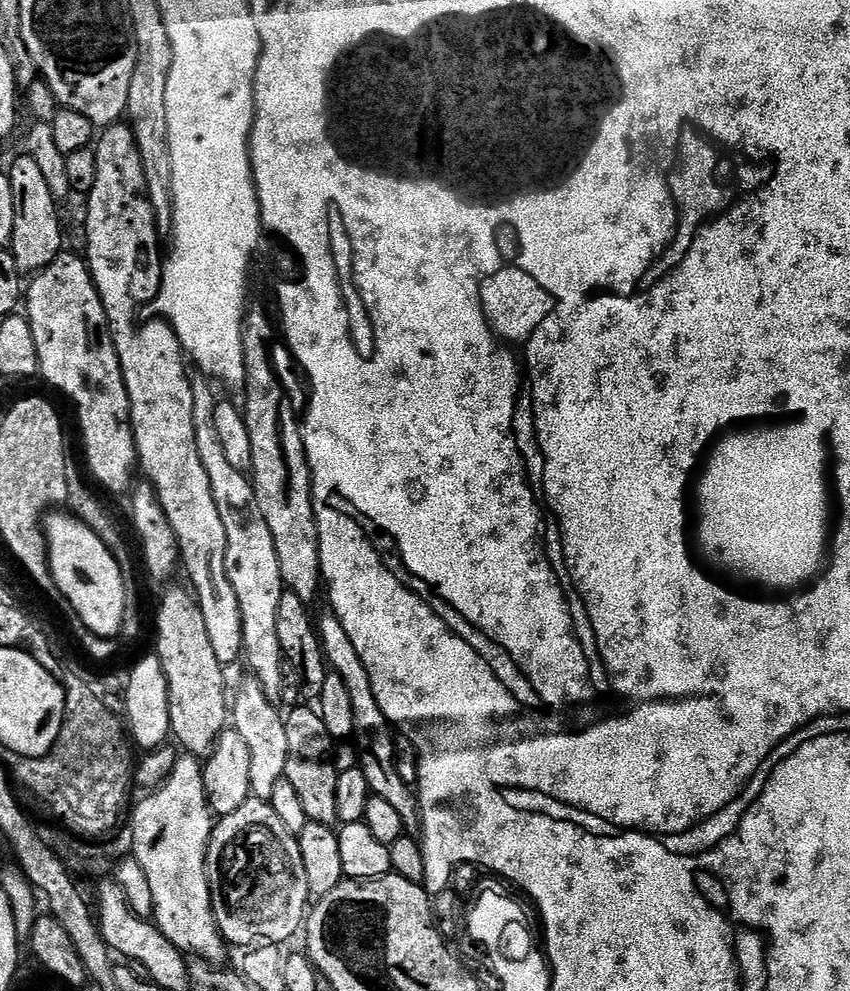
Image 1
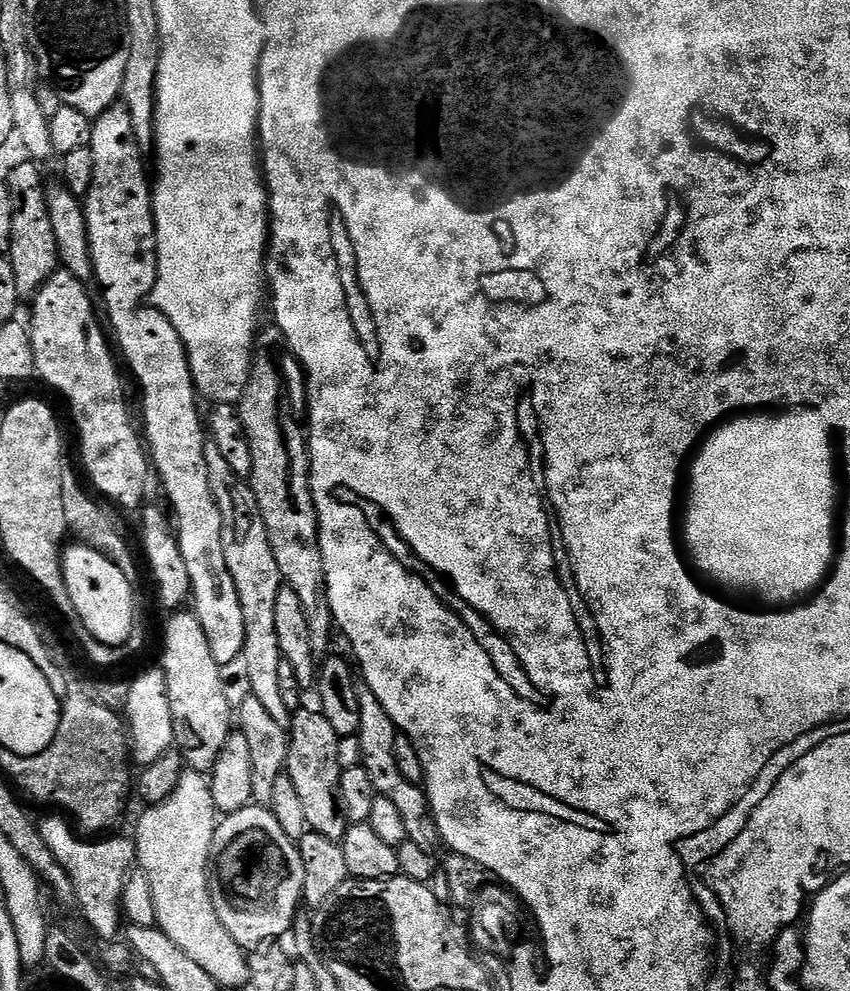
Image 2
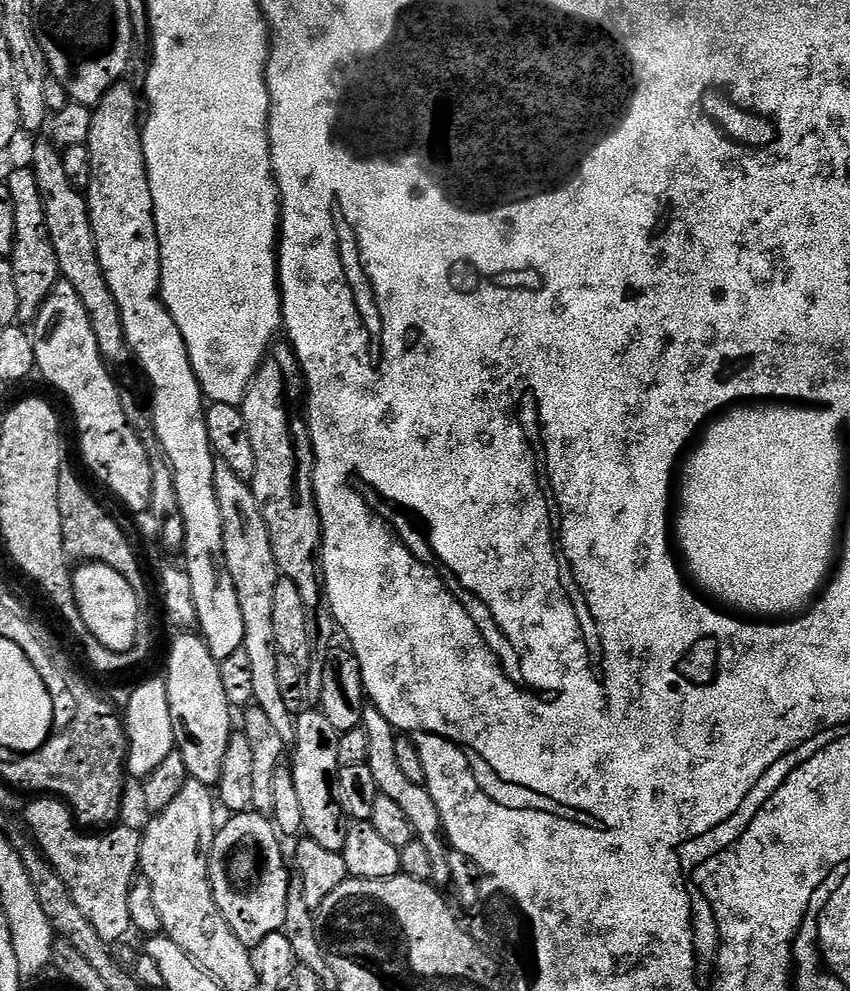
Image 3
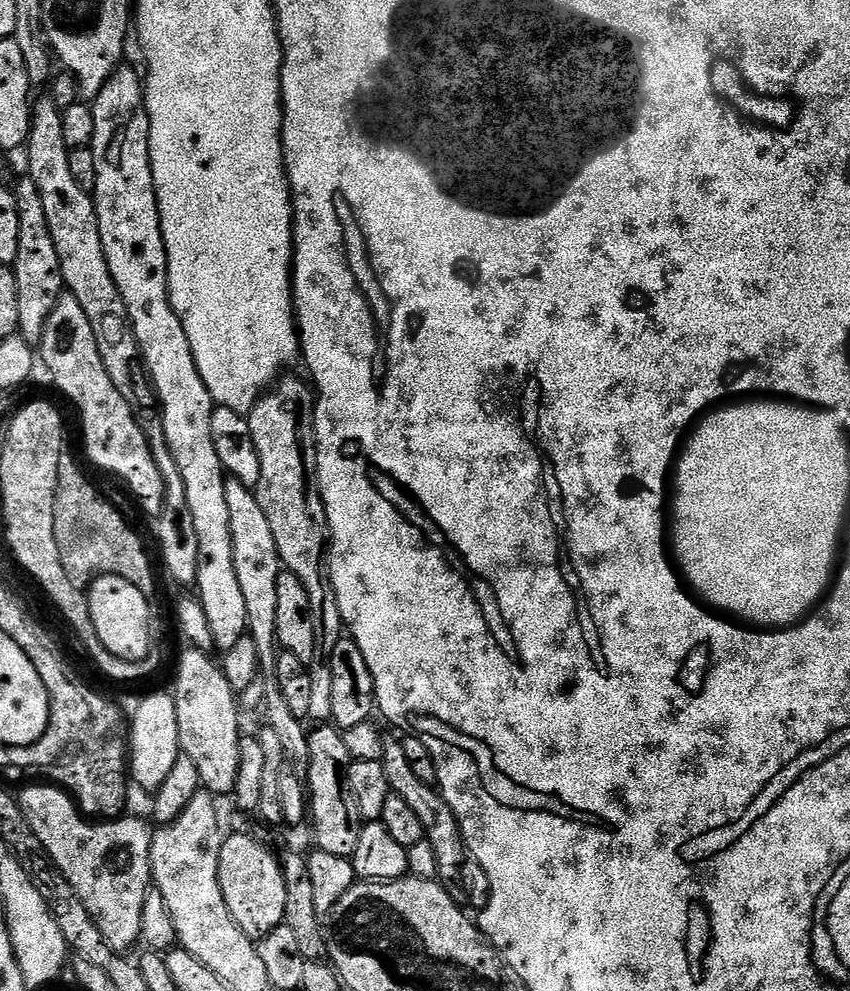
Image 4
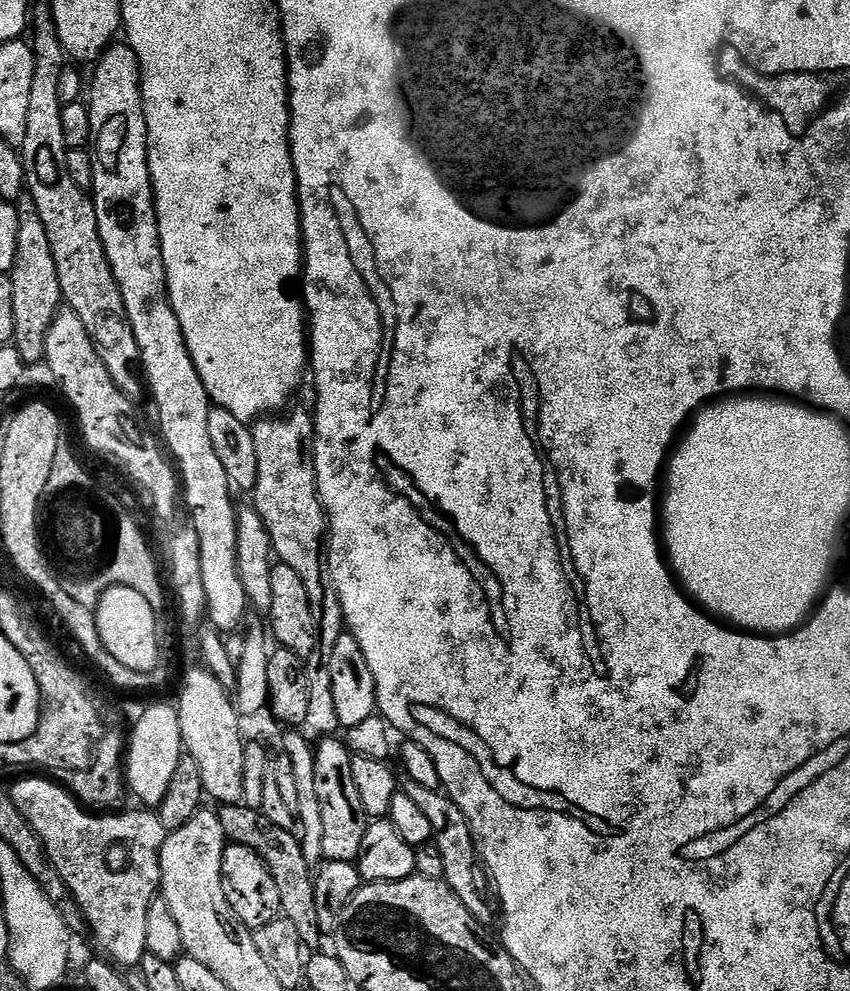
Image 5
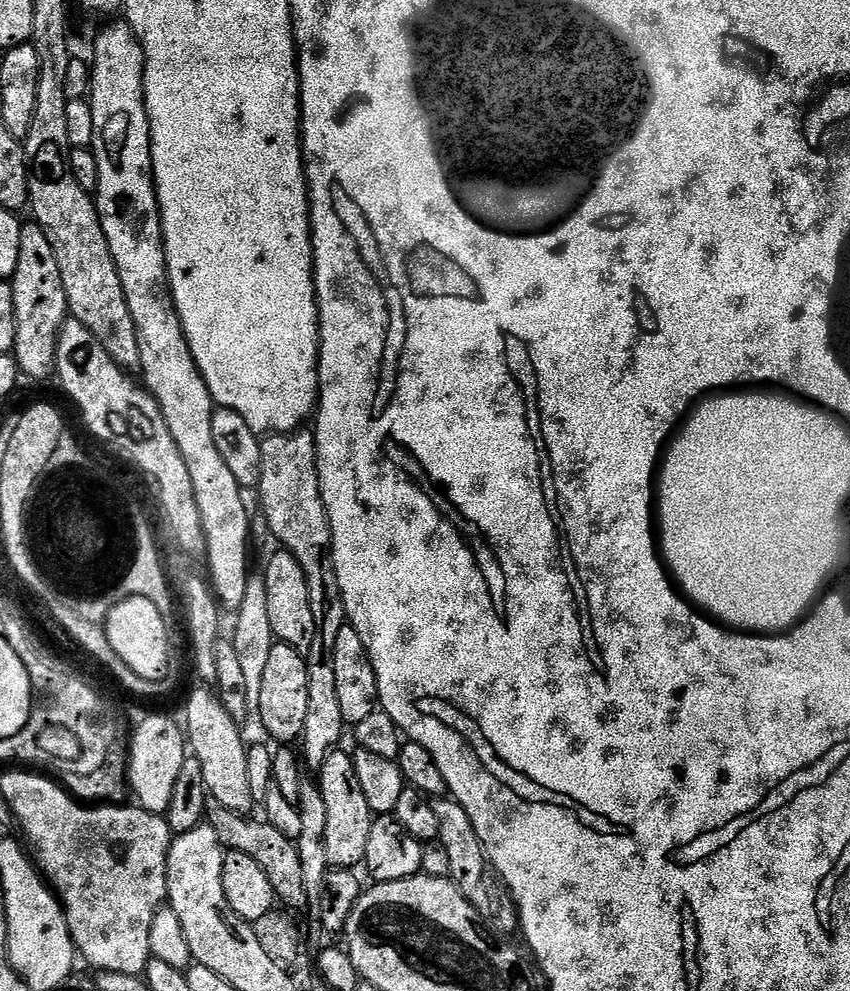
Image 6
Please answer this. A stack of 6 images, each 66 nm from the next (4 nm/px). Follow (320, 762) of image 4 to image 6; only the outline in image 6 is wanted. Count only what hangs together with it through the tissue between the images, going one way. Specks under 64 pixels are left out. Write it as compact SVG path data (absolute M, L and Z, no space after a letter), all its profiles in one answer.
M333 750L318 769L320 793L326 801L326 858L333 869L356 870L366 858L366 845L370 842L370 826L374 813L366 803L358 774L354 774L354 762L344 750Z

